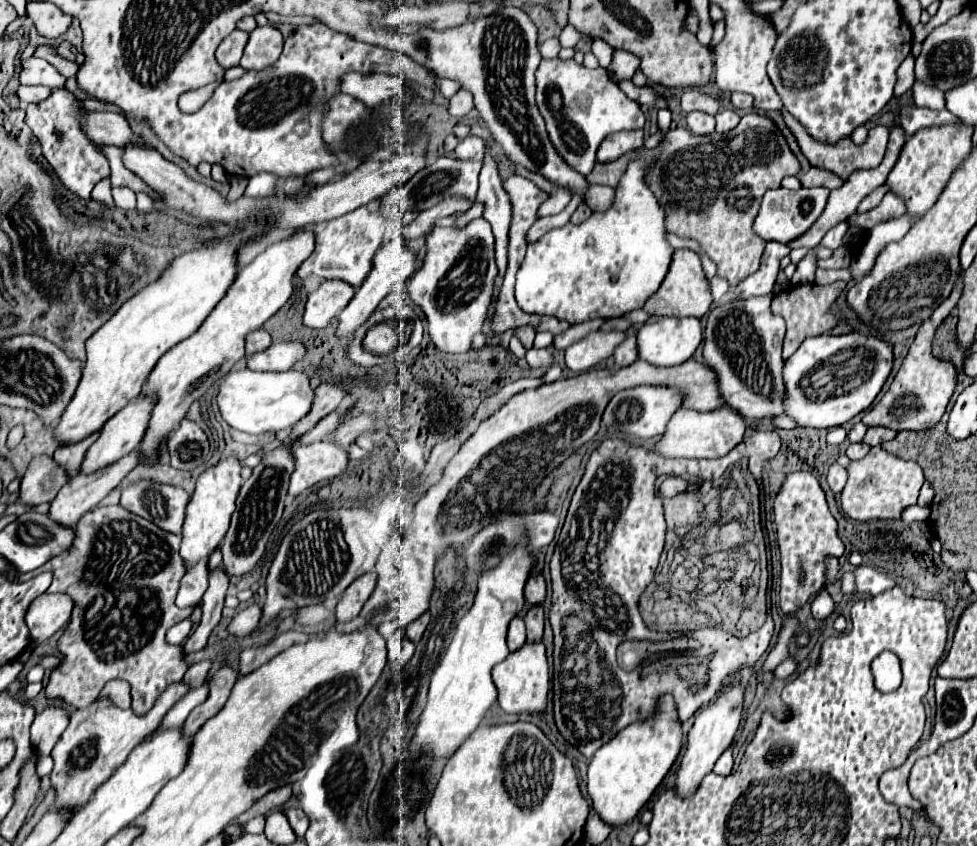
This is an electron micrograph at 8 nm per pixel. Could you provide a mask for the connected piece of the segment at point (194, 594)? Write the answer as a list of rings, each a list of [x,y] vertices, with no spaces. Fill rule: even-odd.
[[[200,561],[194,569],[190,569],[182,581],[180,581],[180,591],[178,591],[178,599],[176,605],[178,607],[200,607],[202,603],[202,595],[206,591],[208,585],[208,569],[206,569],[208,561]]]

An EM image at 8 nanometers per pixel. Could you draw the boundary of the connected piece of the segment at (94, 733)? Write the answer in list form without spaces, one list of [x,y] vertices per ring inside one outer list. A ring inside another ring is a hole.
[[[180,681],[178,685],[170,685],[166,693],[162,693],[162,697],[156,699],[152,711],[148,711],[142,717],[134,715],[132,709],[118,709],[110,701],[102,699],[96,699],[86,709],[74,711],[74,715],[70,717],[70,725],[52,749],[54,769],[50,773],[50,781],[56,789],[56,801],[52,807],[64,813],[74,813],[76,809],[82,809],[88,803],[94,789],[102,785],[112,775],[112,771],[126,761],[130,751],[144,739],[144,735],[152,733],[160,725],[164,713],[188,691],[190,689],[184,681]]]

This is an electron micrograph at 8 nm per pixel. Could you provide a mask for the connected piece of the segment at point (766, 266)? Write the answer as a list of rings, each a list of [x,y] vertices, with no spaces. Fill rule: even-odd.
[[[766,241],[766,249],[762,255],[762,263],[758,267],[756,273],[752,273],[750,277],[746,277],[738,287],[732,289],[732,295],[736,299],[748,299],[754,295],[766,295],[772,291],[776,275],[778,275],[778,267],[780,267],[780,259],[784,255],[788,255],[792,249],[788,243],[778,243],[778,241]]]

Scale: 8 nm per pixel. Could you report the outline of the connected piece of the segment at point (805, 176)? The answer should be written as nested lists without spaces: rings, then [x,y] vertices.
[[[810,167],[808,173],[802,173],[800,181],[806,187],[828,187],[828,189],[836,189],[844,183],[842,177],[838,177],[836,173],[830,173],[826,169],[814,169],[814,167]]]

